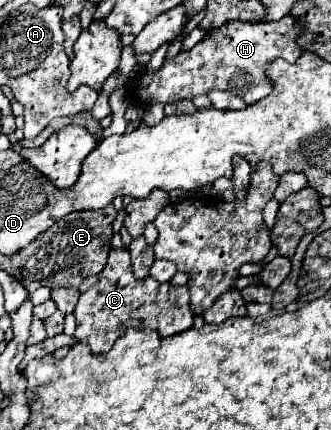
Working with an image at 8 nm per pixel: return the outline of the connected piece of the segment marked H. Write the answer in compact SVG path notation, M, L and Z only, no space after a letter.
M285 16L277 22L227 22L215 30L211 30L201 42L197 42L191 50L179 52L175 58L163 62L163 66L151 76L151 72L143 70L137 78L137 102L145 104L169 104L177 100L191 100L201 94L209 94L211 90L227 90L235 96L243 98L245 104L255 104L265 98L273 84L265 76L265 68L275 58L285 58L295 62L301 56L301 48L297 46L299 26L291 16Z

